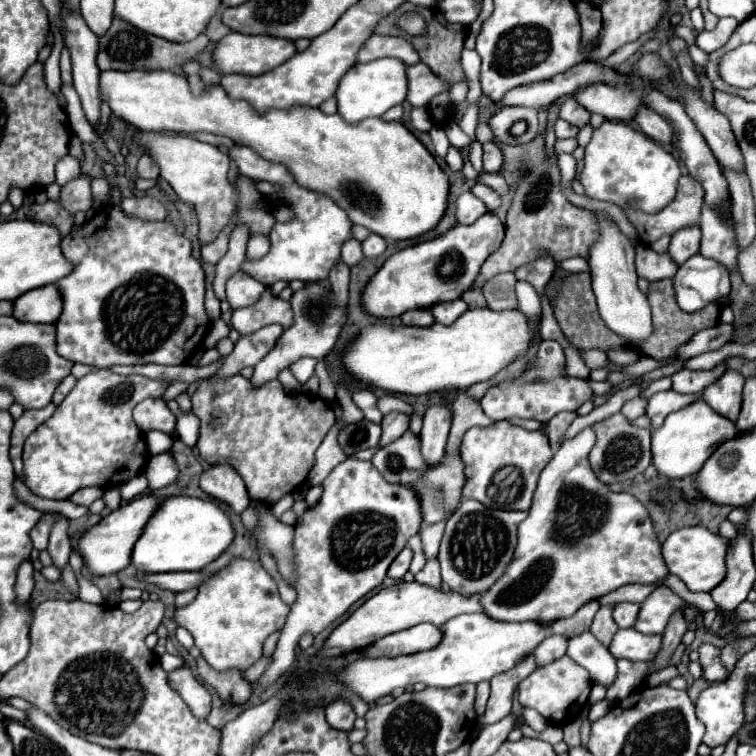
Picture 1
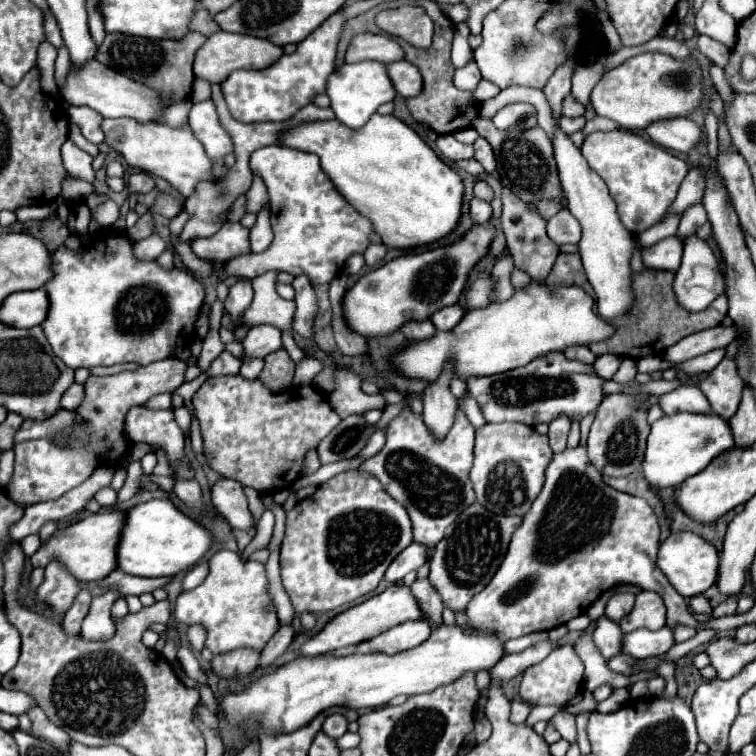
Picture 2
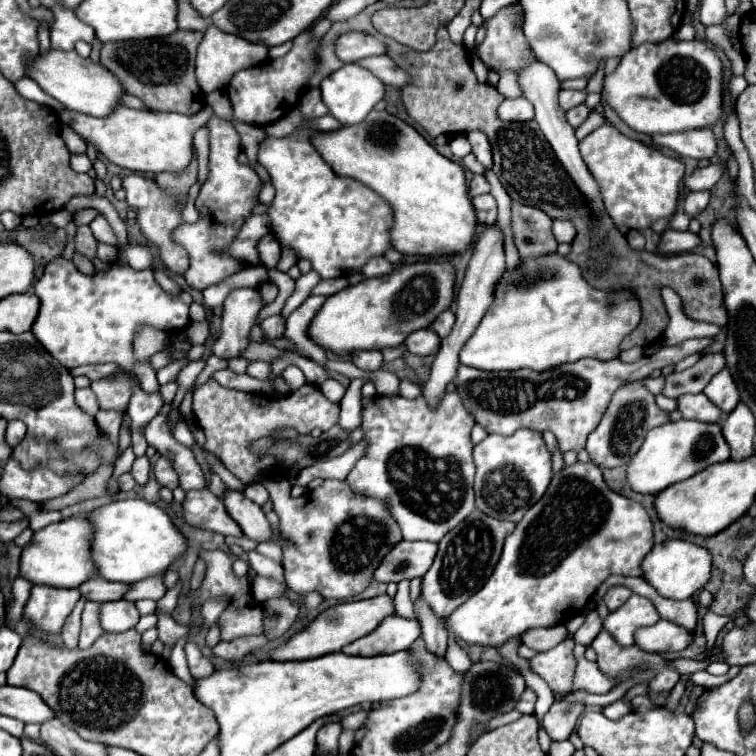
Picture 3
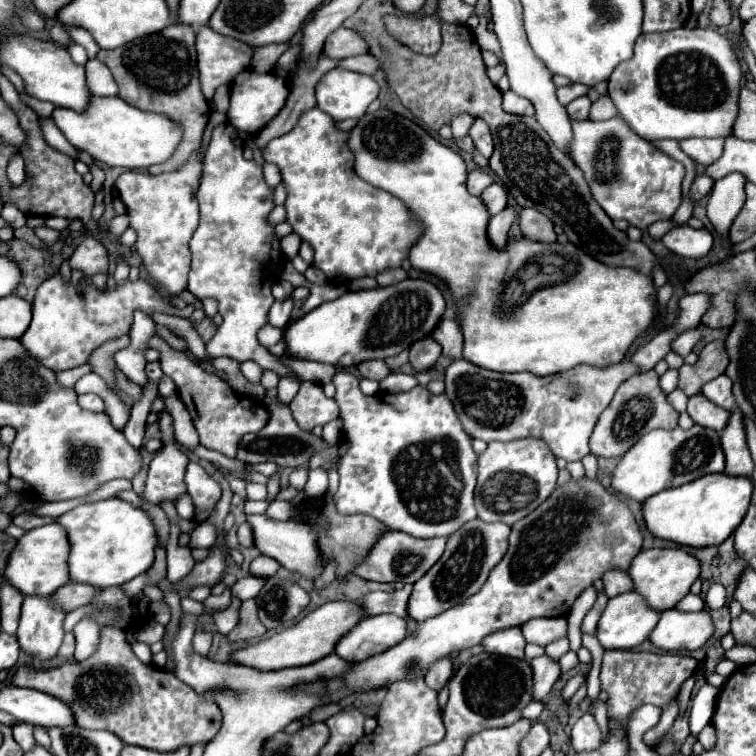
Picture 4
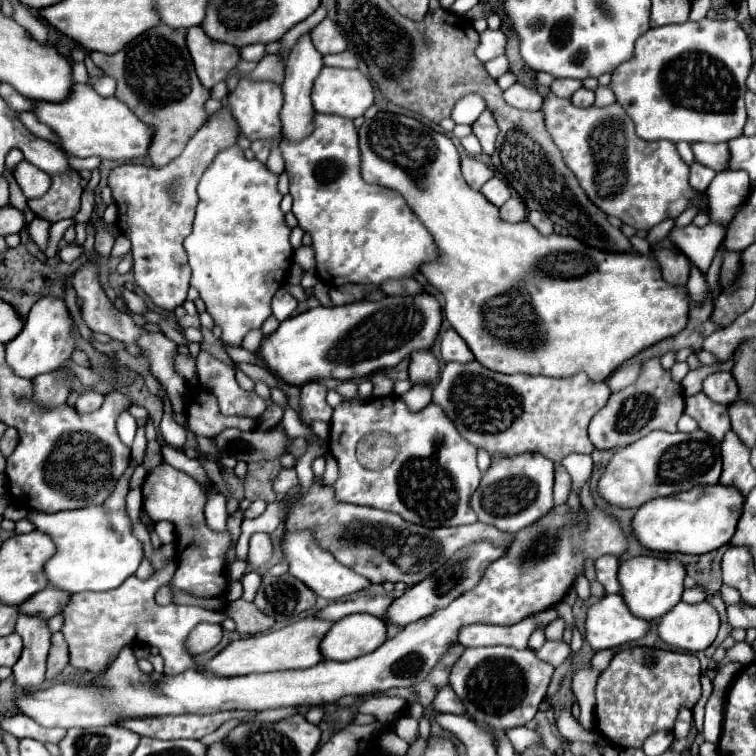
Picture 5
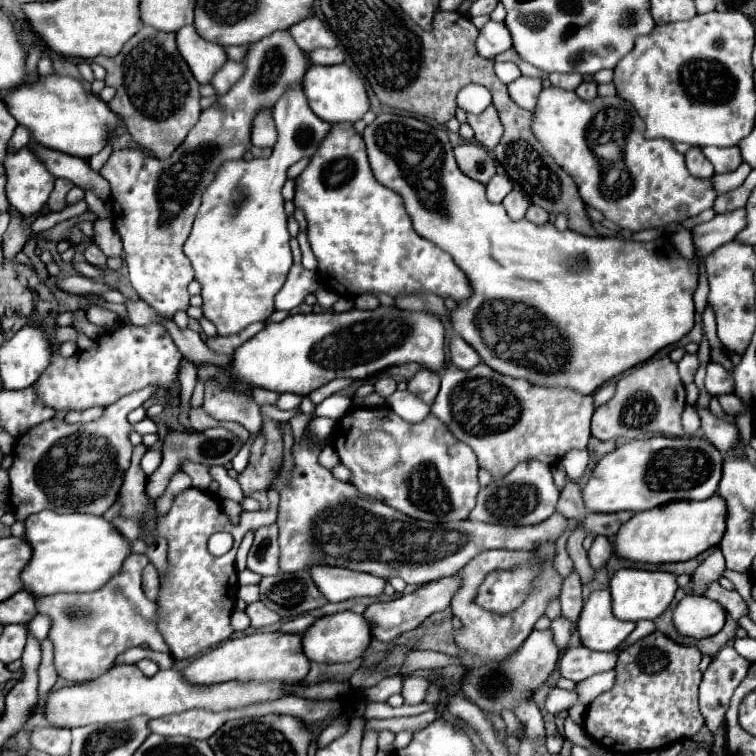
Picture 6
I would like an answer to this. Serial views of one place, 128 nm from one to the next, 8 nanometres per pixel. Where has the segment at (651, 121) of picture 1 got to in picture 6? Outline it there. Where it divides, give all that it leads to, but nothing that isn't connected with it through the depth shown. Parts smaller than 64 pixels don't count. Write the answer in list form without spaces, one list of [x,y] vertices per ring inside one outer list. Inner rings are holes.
[[[706,146],[706,148],[702,148],[702,152],[704,152],[704,156],[712,162],[716,174],[732,172],[732,170],[736,170],[736,168],[742,164],[742,158],[740,158],[740,150],[738,150],[738,146],[728,146],[728,148]]]

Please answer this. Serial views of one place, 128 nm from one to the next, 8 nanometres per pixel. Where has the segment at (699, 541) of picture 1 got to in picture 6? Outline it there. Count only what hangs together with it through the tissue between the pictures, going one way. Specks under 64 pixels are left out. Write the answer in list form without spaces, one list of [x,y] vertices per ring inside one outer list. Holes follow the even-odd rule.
[[[620,568],[610,580],[612,592],[612,608],[616,618],[620,620],[656,620],[674,600],[678,590],[676,576],[672,572],[662,570],[640,570],[640,568]]]

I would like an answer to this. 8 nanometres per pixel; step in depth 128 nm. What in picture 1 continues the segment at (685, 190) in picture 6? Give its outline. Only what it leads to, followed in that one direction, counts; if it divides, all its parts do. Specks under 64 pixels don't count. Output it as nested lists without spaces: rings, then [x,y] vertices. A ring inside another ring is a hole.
[[[606,120],[598,130],[594,130],[592,140],[586,146],[584,162],[586,166],[580,174],[580,184],[594,200],[608,200],[620,208],[634,208],[650,214],[660,212],[676,196],[680,178],[676,158],[626,122]]]

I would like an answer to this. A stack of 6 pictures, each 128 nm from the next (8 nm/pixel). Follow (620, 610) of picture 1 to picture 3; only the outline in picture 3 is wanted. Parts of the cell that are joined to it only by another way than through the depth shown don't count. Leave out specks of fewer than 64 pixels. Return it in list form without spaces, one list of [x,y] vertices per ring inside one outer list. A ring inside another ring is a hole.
[[[614,586],[606,592],[604,596],[604,604],[608,606],[610,612],[614,612],[616,608],[620,608],[620,604],[624,604],[628,598],[632,596],[632,590],[630,588],[624,588],[624,586]]]

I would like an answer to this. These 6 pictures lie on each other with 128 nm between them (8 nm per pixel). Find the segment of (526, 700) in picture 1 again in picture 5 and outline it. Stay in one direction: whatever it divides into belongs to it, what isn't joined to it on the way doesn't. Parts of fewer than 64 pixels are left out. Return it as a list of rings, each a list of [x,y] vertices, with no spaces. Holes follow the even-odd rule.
[[[558,618],[558,620],[550,622],[550,624],[548,624],[548,628],[544,630],[546,640],[562,640],[564,628],[566,628],[566,624],[564,624],[564,620],[562,620],[562,618]]]

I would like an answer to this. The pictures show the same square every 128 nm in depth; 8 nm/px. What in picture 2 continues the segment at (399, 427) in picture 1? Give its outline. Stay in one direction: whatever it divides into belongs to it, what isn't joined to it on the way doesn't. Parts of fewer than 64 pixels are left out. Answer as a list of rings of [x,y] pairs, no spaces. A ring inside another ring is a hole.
[[[380,428],[380,430],[376,430],[376,434],[368,440],[366,448],[364,448],[358,456],[362,456],[362,458],[370,458],[370,456],[374,456],[378,450],[382,450],[384,444],[386,444],[386,428]]]

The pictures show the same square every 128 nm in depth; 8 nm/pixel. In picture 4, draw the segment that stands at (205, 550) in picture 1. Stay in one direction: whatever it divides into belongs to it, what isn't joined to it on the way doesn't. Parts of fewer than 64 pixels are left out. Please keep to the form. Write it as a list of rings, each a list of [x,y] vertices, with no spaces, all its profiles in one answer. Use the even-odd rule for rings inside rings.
[[[108,498],[94,504],[82,504],[62,514],[58,524],[68,530],[72,542],[68,558],[72,582],[96,588],[122,586],[154,564],[154,552],[158,546],[156,526],[144,508],[136,508],[130,502]]]

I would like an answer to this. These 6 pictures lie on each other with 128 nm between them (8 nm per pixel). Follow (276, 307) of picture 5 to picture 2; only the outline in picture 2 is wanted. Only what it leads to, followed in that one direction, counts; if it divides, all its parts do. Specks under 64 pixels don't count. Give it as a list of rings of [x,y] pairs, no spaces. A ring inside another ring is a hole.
[[[254,326],[242,340],[244,358],[266,358],[282,348],[280,330],[276,326]]]

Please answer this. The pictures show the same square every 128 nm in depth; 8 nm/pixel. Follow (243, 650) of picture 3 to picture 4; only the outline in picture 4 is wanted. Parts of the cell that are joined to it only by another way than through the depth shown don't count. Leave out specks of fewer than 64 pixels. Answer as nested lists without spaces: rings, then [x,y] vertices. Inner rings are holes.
[[[246,600],[242,602],[240,608],[240,620],[238,626],[228,634],[230,642],[240,642],[240,640],[252,640],[260,638],[266,634],[264,624],[258,620],[258,604],[256,600]]]

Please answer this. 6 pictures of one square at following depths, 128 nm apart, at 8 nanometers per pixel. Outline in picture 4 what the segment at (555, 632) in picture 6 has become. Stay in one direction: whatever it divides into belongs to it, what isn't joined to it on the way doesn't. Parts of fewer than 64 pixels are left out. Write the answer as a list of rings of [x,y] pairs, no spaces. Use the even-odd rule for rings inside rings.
[[[538,656],[530,662],[532,670],[534,670],[534,702],[540,702],[544,696],[548,696],[548,692],[552,690],[554,682],[560,676],[560,666],[556,662],[552,662],[548,656]]]

